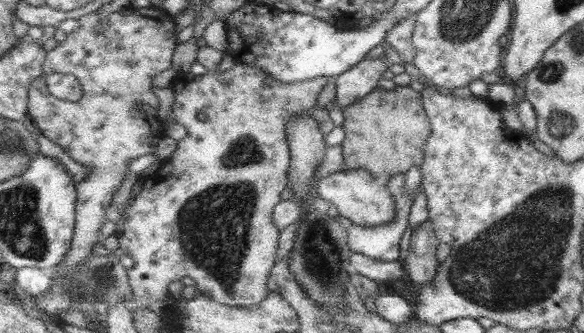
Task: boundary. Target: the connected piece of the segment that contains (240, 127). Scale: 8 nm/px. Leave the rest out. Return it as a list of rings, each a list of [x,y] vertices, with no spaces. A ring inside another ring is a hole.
[[[238,60],[234,68],[224,72],[210,71],[205,75],[198,75],[190,80],[188,76],[182,76],[180,80],[184,80],[186,86],[174,86],[176,90],[176,100],[173,106],[173,115],[179,124],[182,124],[188,130],[188,136],[178,141],[178,149],[174,154],[164,160],[159,170],[153,177],[144,179],[144,188],[138,195],[133,204],[126,209],[126,220],[119,223],[119,227],[115,233],[121,244],[121,249],[128,256],[135,260],[133,269],[130,269],[129,275],[131,285],[134,291],[134,300],[143,308],[145,304],[154,304],[160,300],[167,300],[170,296],[170,284],[181,281],[182,278],[190,276],[195,279],[197,288],[212,299],[229,304],[230,306],[246,306],[252,307],[262,304],[269,298],[270,289],[268,289],[268,280],[270,274],[273,274],[274,267],[279,264],[278,250],[280,250],[280,236],[282,232],[278,229],[278,225],[274,223],[274,216],[278,204],[282,201],[282,191],[289,187],[289,164],[292,162],[292,151],[288,148],[288,124],[293,120],[295,114],[305,114],[312,110],[316,102],[316,96],[324,88],[329,80],[334,80],[336,76],[319,76],[303,82],[295,82],[294,84],[286,84],[277,78],[274,78],[267,70],[257,68],[248,63],[248,60]],[[207,113],[206,120],[200,120],[200,114]]]

